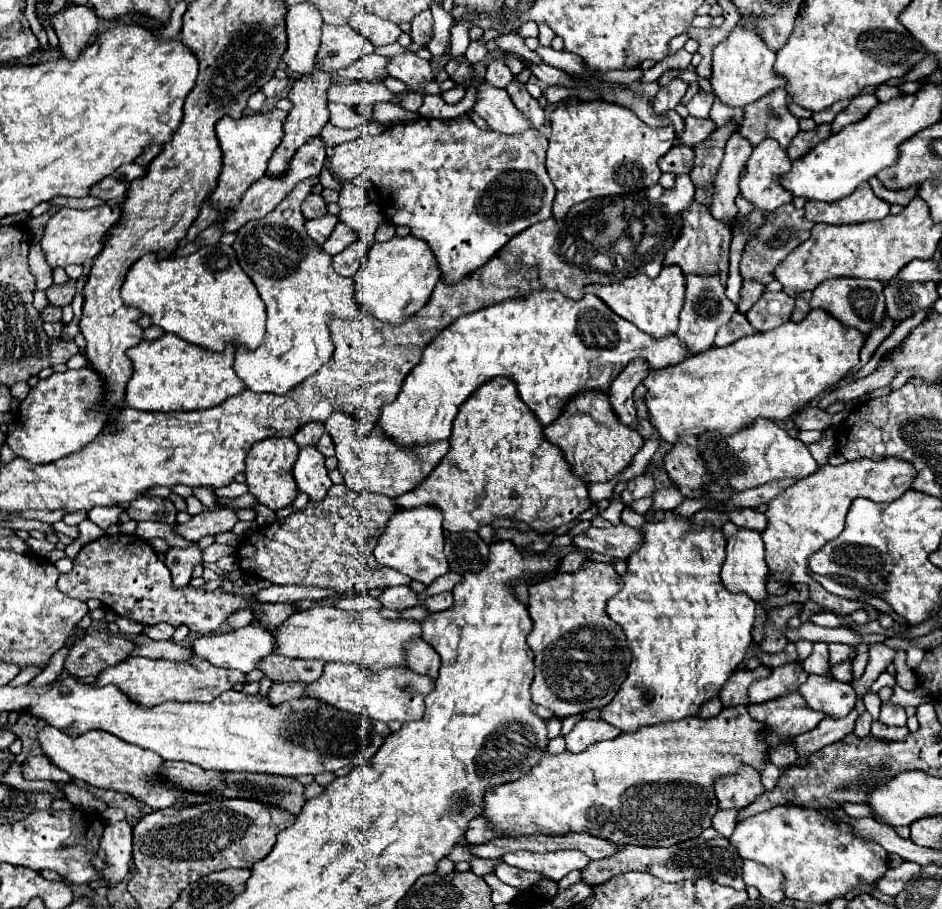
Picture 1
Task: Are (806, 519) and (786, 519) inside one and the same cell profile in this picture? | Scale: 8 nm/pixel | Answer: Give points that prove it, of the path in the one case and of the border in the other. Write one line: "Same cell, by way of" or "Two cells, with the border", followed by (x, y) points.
Same cell, by way of (796, 519)

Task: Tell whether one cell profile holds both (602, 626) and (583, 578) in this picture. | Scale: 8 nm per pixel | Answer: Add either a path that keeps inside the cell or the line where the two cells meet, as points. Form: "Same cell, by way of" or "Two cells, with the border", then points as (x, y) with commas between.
Same cell, by way of (597, 606)

